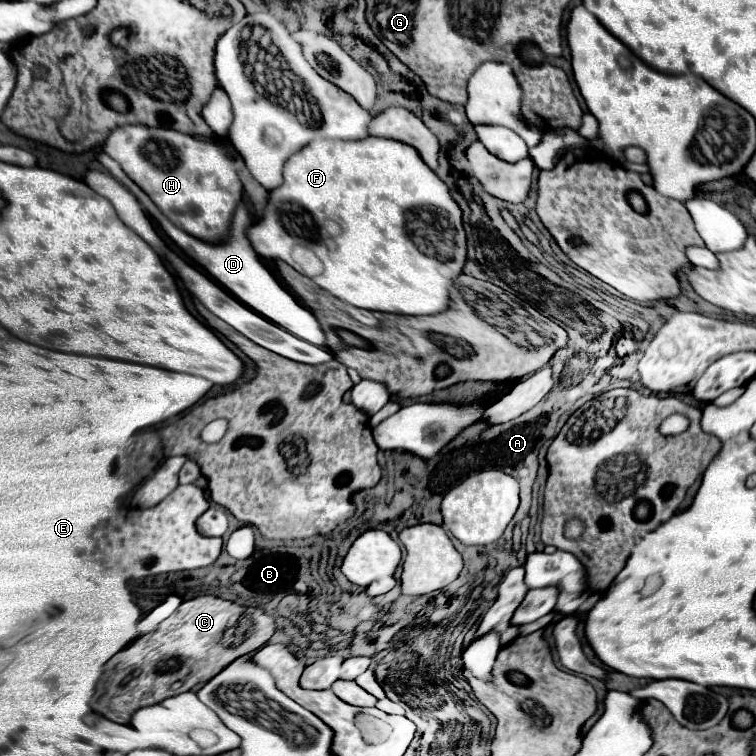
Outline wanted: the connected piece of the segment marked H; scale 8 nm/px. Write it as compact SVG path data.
M139 124L113 130L105 142L103 152L115 158L123 170L129 172L129 178L133 178L153 198L153 202L171 222L177 222L177 226L189 230L189 234L197 234L197 238L221 238L221 230L229 226L229 218L243 198L243 184L235 170L235 160L225 152L223 142L225 138L199 140L171 128L151 128Z

